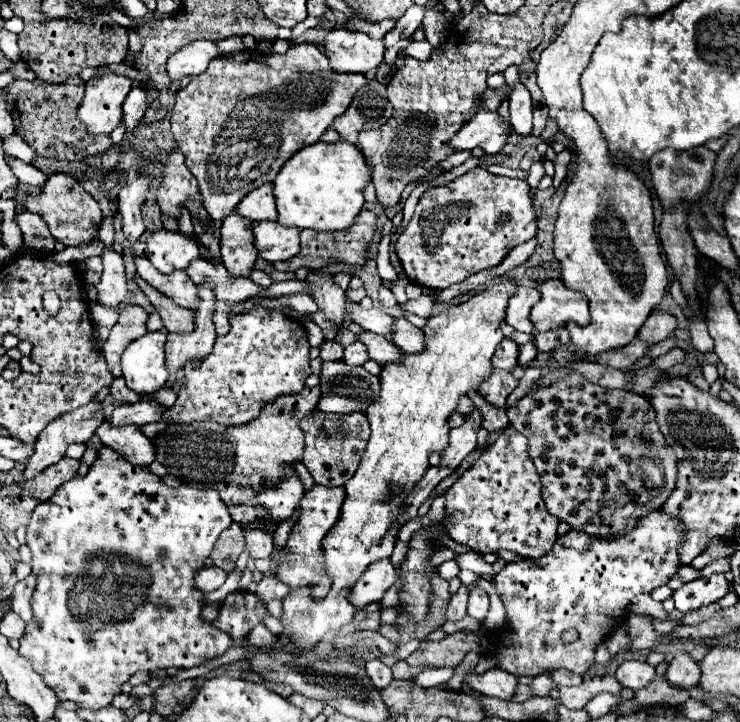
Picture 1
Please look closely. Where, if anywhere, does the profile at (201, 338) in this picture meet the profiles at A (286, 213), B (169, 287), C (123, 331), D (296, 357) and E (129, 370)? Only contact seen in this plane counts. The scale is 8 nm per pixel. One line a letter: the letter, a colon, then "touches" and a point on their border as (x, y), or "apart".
A: apart
B: touches (197, 297)
C: apart
D: touches (202, 358)
E: touches (165, 361)

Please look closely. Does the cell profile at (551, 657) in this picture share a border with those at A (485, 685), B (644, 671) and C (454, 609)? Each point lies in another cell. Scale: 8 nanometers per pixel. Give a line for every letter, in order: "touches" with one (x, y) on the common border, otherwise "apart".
A: touches (507, 671)
B: apart
C: apart

